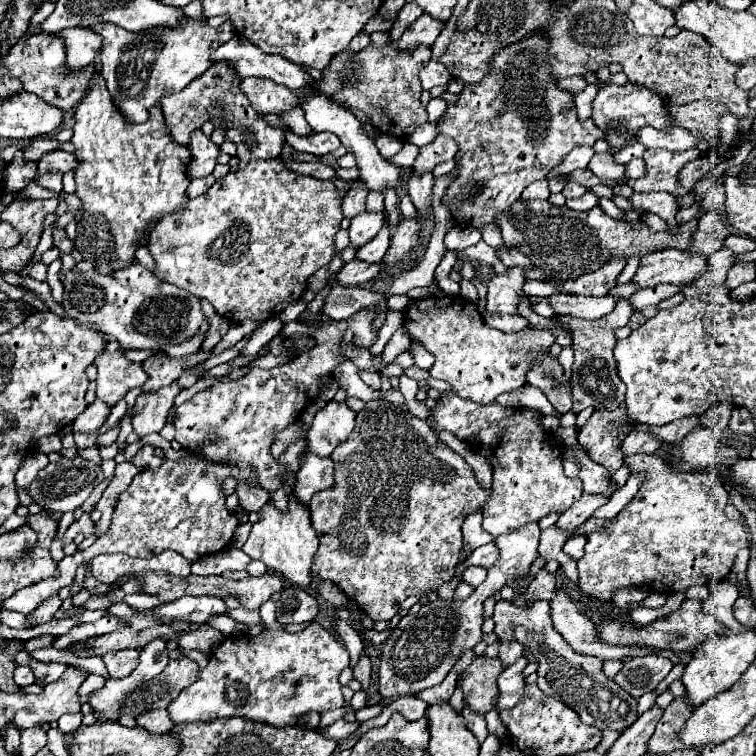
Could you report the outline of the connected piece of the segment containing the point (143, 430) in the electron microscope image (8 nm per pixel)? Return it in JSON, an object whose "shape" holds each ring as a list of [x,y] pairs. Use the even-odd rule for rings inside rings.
{"shape":[[[169,384],[151,394],[139,394],[133,408],[133,432],[143,438],[147,434],[159,432],[165,426],[169,408],[173,406],[175,396],[181,392],[179,384]]]}

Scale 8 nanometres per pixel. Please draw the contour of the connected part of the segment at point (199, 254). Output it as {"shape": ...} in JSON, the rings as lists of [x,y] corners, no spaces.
{"shape":[[[279,158],[249,162],[243,170],[229,172],[205,194],[189,200],[183,214],[177,212],[159,220],[147,244],[155,260],[155,276],[209,300],[215,310],[231,322],[245,318],[269,320],[281,314],[287,304],[299,300],[309,276],[331,260],[333,238],[343,220],[341,202],[343,196],[333,182],[297,174]]]}

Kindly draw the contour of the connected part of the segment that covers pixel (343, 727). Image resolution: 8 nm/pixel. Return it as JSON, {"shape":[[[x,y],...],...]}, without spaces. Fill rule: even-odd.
{"shape":[[[341,718],[341,720],[337,720],[337,722],[329,724],[329,726],[325,726],[325,728],[317,728],[317,734],[325,736],[325,738],[331,738],[331,740],[341,740],[341,738],[345,738],[349,732],[353,732],[353,730],[357,730],[357,728],[359,728],[359,722],[349,724],[349,722],[345,722],[345,720]]]}

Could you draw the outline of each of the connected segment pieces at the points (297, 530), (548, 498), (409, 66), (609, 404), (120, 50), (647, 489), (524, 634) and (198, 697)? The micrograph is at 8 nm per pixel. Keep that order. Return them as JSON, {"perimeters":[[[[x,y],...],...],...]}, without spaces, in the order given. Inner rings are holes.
{"perimeters":[[[[289,496],[289,512],[279,512],[273,504],[265,504],[261,510],[261,520],[253,524],[253,530],[243,544],[243,552],[255,560],[261,560],[267,564],[269,570],[277,572],[281,578],[287,578],[291,584],[297,584],[301,588],[307,588],[311,582],[311,564],[313,556],[319,548],[317,534],[309,520],[309,510],[301,506],[295,496]]],[[[441,392],[439,400],[435,402],[435,406],[429,410],[429,416],[425,418],[425,422],[435,430],[447,430],[451,434],[455,434],[459,440],[479,448],[481,446],[481,454],[487,458],[487,462],[493,468],[493,500],[489,500],[489,504],[483,508],[483,530],[489,532],[493,538],[513,532],[529,522],[539,522],[543,516],[551,514],[551,512],[565,512],[573,502],[577,502],[577,498],[581,498],[583,494],[583,484],[581,478],[567,478],[563,474],[563,446],[559,450],[559,442],[555,438],[549,436],[549,432],[545,432],[543,424],[543,414],[541,410],[535,408],[505,408],[501,404],[491,404],[491,406],[477,406],[469,400],[459,398],[455,392]]],[[[387,42],[385,46],[369,44],[365,50],[343,50],[333,56],[321,70],[321,78],[313,82],[317,84],[319,92],[333,96],[333,102],[341,104],[343,108],[365,112],[371,124],[381,134],[389,134],[405,142],[407,136],[415,132],[415,128],[427,122],[427,112],[419,104],[419,96],[423,90],[419,72],[421,68],[425,68],[425,64],[429,64],[429,60],[431,48],[425,48],[423,44],[413,48],[413,52],[409,54],[393,48],[393,42]]],[[[618,298],[613,312],[604,318],[595,320],[581,320],[571,316],[557,316],[565,328],[573,328],[573,350],[575,350],[575,364],[573,364],[573,412],[579,414],[583,408],[593,410],[613,410],[625,402],[625,384],[617,376],[617,362],[613,356],[613,348],[617,344],[615,331],[626,326],[635,309],[626,298]]],[[[185,20],[181,28],[151,28],[145,32],[129,32],[115,24],[91,26],[103,36],[101,48],[101,76],[107,82],[111,100],[129,124],[139,124],[149,118],[149,108],[163,96],[171,96],[201,76],[209,66],[209,50],[233,36],[233,24],[225,22],[218,28],[209,28],[203,20]]],[[[649,454],[627,456],[625,464],[629,464],[631,472],[645,470],[647,478],[635,498],[619,512],[617,520],[607,530],[587,536],[585,554],[577,562],[579,588],[597,600],[611,600],[613,592],[621,588],[641,588],[645,592],[673,594],[685,592],[687,588],[697,584],[709,586],[713,582],[725,580],[735,564],[737,552],[749,548],[749,540],[743,524],[733,522],[725,516],[727,490],[721,476],[709,472],[675,472],[671,464]]],[[[497,600],[497,604],[495,604],[495,634],[501,640],[519,640],[523,646],[527,646],[531,650],[533,656],[539,656],[541,670],[537,670],[537,674],[539,674],[537,686],[547,696],[561,700],[565,706],[573,708],[579,714],[581,722],[595,726],[599,730],[605,730],[605,728],[623,730],[623,728],[629,728],[637,720],[635,718],[637,716],[637,700],[633,696],[629,696],[617,682],[609,680],[603,674],[603,662],[599,658],[573,652],[573,648],[553,628],[553,622],[549,616],[549,604],[545,600],[537,600],[529,608],[521,608],[509,600]],[[599,688],[607,688],[609,692],[619,696],[625,704],[619,704],[619,706],[599,704],[599,698],[597,698]]],[[[271,600],[259,609],[260,616],[266,625],[259,636],[231,636],[227,638],[211,656],[209,664],[201,670],[199,680],[195,680],[189,688],[181,690],[179,696],[167,706],[169,718],[173,724],[187,722],[211,722],[229,716],[247,716],[247,720],[261,720],[263,724],[273,724],[275,728],[285,728],[297,724],[297,718],[305,712],[317,710],[333,710],[345,704],[341,694],[339,674],[349,666],[349,652],[343,648],[339,640],[331,636],[321,624],[311,622],[301,632],[287,632],[276,619],[276,606]]]]}

